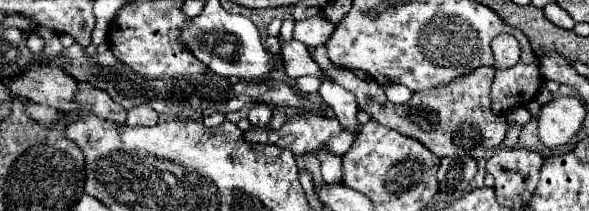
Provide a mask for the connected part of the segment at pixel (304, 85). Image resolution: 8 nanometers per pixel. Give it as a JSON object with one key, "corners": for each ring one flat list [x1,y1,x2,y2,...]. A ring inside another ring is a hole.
{"corners":[[323,74,321,78,312,76,300,77,296,80,296,87,303,94,317,93,324,79,330,79,330,77,326,74]]}

